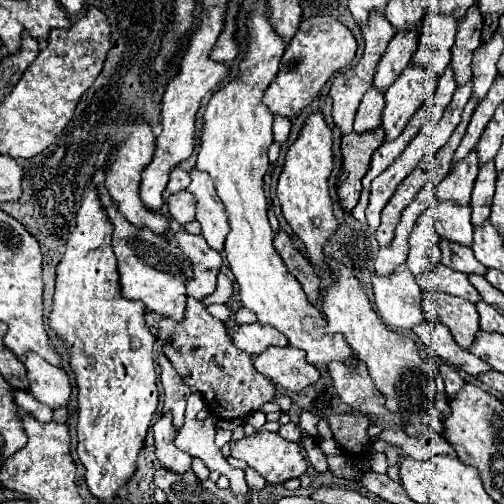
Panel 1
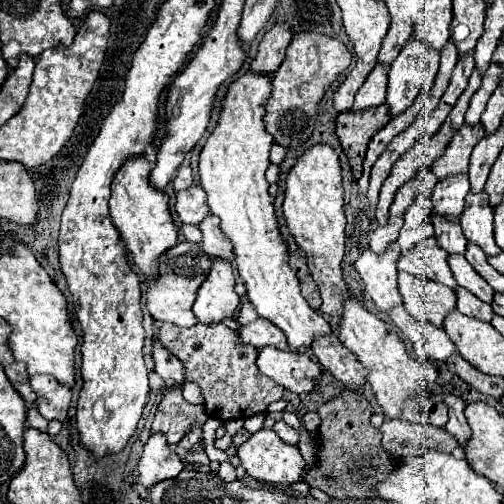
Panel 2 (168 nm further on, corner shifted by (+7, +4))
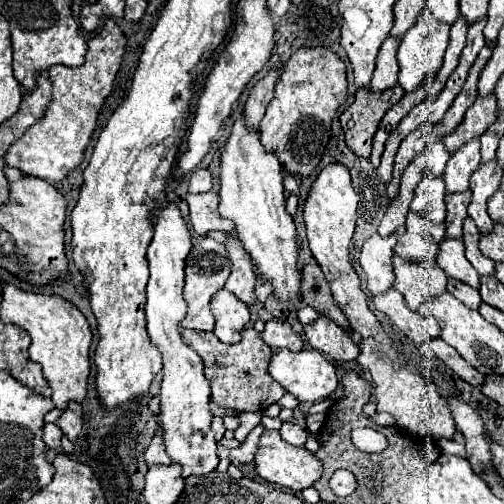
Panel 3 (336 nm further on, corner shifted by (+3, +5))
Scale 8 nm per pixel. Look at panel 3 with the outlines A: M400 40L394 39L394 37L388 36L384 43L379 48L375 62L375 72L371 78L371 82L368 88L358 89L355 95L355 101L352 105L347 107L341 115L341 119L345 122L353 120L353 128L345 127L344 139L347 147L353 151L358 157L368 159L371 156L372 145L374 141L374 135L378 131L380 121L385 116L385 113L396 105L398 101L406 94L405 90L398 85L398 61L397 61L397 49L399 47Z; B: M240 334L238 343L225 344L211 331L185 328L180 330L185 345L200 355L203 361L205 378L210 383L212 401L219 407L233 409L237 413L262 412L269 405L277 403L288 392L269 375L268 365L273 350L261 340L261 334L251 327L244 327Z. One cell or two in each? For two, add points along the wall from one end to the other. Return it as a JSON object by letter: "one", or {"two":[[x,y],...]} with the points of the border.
{"A":{"two":[[397,85],[380,92],[374,92],[367,88]]},"B":"one"}

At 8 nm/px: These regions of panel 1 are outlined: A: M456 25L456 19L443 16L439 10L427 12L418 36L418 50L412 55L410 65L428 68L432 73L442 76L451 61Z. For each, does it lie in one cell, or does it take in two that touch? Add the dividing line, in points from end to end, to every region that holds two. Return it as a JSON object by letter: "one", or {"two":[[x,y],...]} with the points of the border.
{"A":"one"}

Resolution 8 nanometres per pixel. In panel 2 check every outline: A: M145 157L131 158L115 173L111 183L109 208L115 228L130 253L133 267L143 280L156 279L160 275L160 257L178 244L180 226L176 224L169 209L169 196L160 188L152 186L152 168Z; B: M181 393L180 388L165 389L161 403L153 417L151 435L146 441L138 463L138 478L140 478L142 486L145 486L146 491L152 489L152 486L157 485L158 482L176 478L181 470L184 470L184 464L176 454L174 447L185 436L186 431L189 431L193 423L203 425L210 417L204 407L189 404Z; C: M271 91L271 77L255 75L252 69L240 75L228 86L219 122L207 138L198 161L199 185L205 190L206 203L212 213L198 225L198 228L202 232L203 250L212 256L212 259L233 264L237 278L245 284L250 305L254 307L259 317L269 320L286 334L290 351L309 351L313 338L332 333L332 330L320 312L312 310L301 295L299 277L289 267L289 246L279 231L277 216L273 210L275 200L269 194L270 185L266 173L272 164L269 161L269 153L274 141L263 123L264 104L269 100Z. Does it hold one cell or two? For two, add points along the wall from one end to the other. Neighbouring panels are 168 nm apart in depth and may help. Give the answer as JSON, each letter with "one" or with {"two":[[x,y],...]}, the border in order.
{"A":"one","B":{"two":[[151,434],[159,432],[173,448]]},"C":{"two":[[212,215],[215,214],[219,218],[220,229],[232,244],[233,263]]}}

